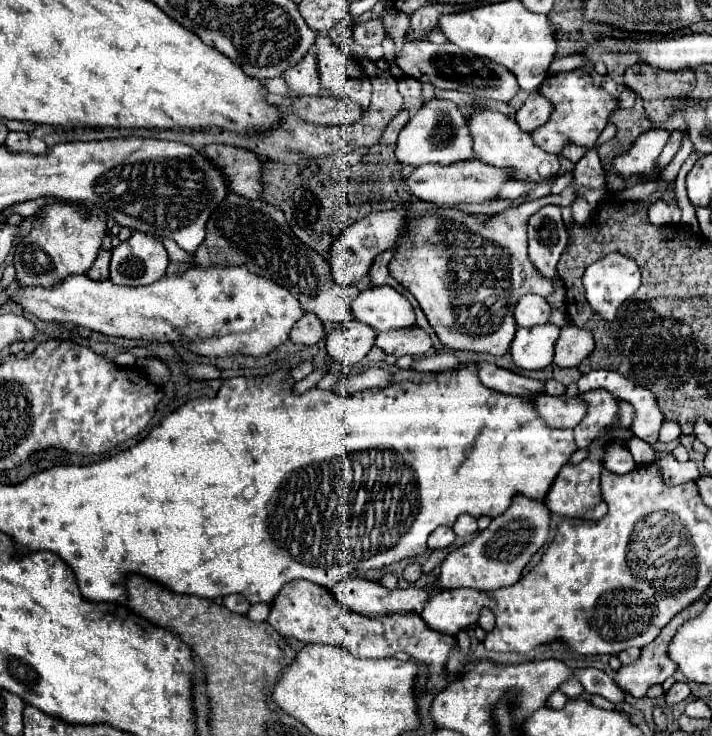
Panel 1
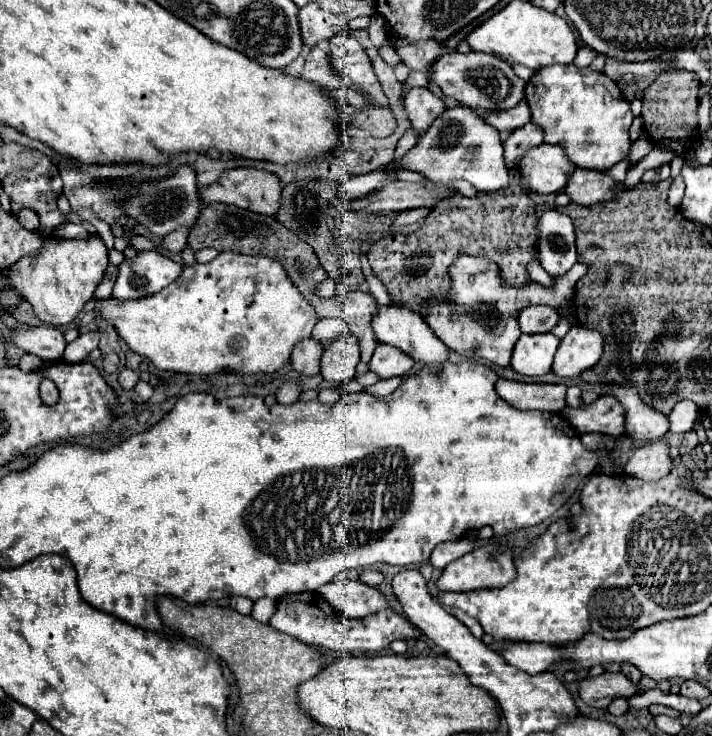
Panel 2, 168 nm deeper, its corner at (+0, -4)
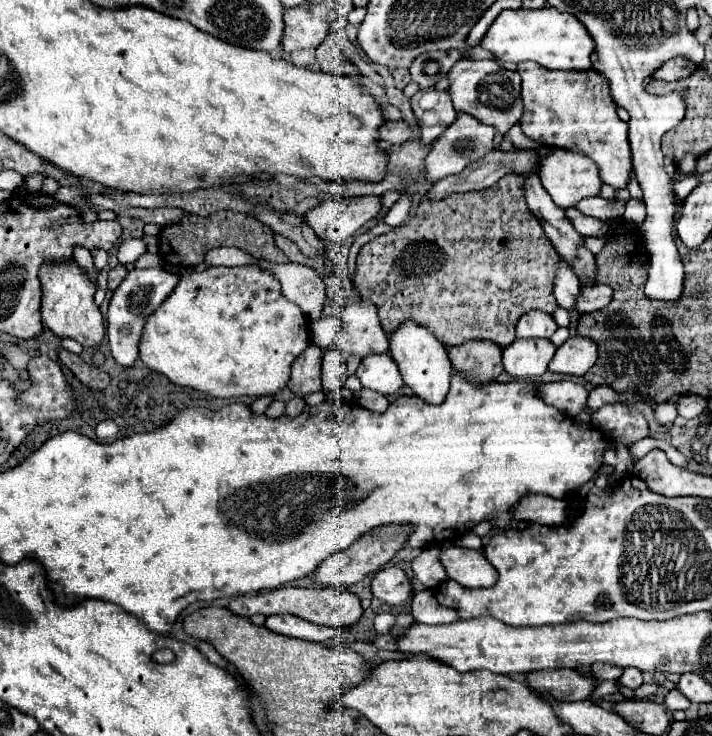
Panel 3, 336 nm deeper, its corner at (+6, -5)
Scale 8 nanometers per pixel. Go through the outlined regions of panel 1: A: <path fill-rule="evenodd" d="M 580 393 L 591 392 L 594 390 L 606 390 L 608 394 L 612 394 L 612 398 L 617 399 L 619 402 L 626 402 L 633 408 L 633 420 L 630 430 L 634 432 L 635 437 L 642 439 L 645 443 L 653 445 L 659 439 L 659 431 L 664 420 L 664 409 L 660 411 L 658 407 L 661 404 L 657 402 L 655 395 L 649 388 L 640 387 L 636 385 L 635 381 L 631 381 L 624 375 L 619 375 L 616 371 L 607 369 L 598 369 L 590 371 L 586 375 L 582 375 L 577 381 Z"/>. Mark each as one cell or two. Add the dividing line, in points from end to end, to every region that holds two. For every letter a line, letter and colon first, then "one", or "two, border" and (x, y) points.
A: one

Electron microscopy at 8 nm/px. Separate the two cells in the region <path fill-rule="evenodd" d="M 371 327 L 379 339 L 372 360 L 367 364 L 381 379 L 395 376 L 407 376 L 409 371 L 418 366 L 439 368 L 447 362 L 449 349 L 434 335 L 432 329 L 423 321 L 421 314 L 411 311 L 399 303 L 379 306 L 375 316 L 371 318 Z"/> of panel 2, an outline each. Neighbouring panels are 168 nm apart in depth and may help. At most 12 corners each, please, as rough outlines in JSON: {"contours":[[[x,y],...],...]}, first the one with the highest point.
{"contours":[[[379,306],[371,327],[379,342],[418,366],[439,368],[448,347],[421,314]],[[378,343],[367,364],[381,379],[407,376],[417,367],[397,347]]]}

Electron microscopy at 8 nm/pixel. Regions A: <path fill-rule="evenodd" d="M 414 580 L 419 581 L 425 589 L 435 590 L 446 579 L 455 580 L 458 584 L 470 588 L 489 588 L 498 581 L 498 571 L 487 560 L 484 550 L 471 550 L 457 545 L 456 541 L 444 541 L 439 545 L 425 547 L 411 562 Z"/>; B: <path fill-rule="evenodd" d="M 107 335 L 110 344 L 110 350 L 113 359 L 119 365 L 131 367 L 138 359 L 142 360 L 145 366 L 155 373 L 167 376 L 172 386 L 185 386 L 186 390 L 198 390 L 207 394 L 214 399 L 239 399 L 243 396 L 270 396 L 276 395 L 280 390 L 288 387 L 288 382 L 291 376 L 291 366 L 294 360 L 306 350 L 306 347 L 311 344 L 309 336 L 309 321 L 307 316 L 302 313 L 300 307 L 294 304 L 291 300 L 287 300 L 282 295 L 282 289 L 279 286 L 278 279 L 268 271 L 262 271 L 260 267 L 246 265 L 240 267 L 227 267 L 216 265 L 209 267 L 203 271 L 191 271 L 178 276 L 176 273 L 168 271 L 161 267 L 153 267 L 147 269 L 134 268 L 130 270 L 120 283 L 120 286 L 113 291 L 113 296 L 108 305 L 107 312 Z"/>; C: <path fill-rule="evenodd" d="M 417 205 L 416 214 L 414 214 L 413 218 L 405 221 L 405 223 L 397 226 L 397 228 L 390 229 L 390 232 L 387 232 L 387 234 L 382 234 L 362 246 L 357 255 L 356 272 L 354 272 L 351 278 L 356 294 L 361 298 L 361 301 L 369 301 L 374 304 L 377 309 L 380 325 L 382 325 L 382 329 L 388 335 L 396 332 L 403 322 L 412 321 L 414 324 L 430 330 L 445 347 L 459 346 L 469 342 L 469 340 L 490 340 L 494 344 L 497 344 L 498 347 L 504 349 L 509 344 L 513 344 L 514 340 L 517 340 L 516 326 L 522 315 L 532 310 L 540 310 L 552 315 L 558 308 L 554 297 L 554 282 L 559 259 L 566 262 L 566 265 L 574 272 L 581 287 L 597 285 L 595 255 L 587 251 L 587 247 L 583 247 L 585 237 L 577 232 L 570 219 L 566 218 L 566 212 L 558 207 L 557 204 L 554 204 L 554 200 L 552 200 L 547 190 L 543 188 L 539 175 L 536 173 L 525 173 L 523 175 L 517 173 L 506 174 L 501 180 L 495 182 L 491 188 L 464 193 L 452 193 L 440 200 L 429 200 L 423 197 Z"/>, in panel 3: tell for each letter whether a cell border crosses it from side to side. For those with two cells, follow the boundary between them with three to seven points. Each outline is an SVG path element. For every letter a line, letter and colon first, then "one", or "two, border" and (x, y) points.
A: two, border (438, 546), (438, 559), (448, 578)
B: two, border (180, 276), (176, 286), (146, 320), (138, 346), (139, 358)
C: two, border (523, 175), (524, 197), (527, 207), (539, 221), (543, 233), (559, 258)

